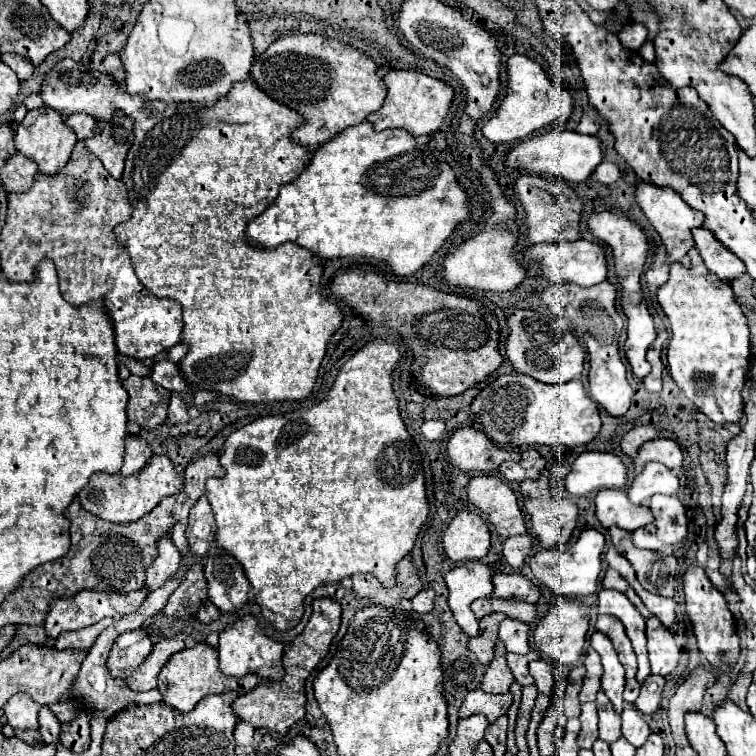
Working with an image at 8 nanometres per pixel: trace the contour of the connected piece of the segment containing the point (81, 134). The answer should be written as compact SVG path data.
M76 114L76 116L68 116L64 120L66 126L72 128L72 132L76 134L78 140L86 140L94 136L94 128L96 128L96 118L92 116L84 116L84 114Z

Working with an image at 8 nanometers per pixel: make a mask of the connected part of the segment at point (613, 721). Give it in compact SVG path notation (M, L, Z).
M600 690L598 692L598 698L596 698L596 704L598 704L598 716L600 716L600 722L598 722L598 728L600 728L600 740L604 742L614 742L622 736L622 730L620 730L620 716L614 712L610 700L606 698L606 694Z

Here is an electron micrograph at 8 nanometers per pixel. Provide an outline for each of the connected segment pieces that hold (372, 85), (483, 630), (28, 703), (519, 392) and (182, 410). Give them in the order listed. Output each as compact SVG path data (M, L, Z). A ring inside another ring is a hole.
M296 34L288 38L278 38L274 44L270 44L268 50L254 60L250 76L262 92L266 92L276 102L300 112L300 116L304 118L304 124L300 124L290 138L302 146L318 146L320 142L330 140L344 128L364 122L370 112L376 112L382 106L386 92L382 78L376 74L376 70L378 66L368 56L344 42L316 34Z
M488 614L480 620L480 634L476 638L470 638L468 648L476 654L476 658L486 666L492 660L494 644L498 640L498 624L504 620L504 614Z
M16 694L6 702L4 716L12 728L38 730L38 710L40 704L36 704L28 694Z
M518 372L502 374L474 398L470 412L480 418L482 432L498 444L564 444L574 448L588 444L600 432L598 404L588 398L580 380L544 384Z
M172 394L170 398L170 406L168 406L168 424L186 424L190 418L186 414L188 406L184 404L184 400L178 394Z

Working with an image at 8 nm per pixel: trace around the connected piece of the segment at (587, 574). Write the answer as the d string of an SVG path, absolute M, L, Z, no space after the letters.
M584 530L580 538L572 544L572 550L540 550L530 558L532 574L538 582L546 584L556 594L566 598L580 598L596 592L600 576L600 554L604 550L604 536L598 530Z

